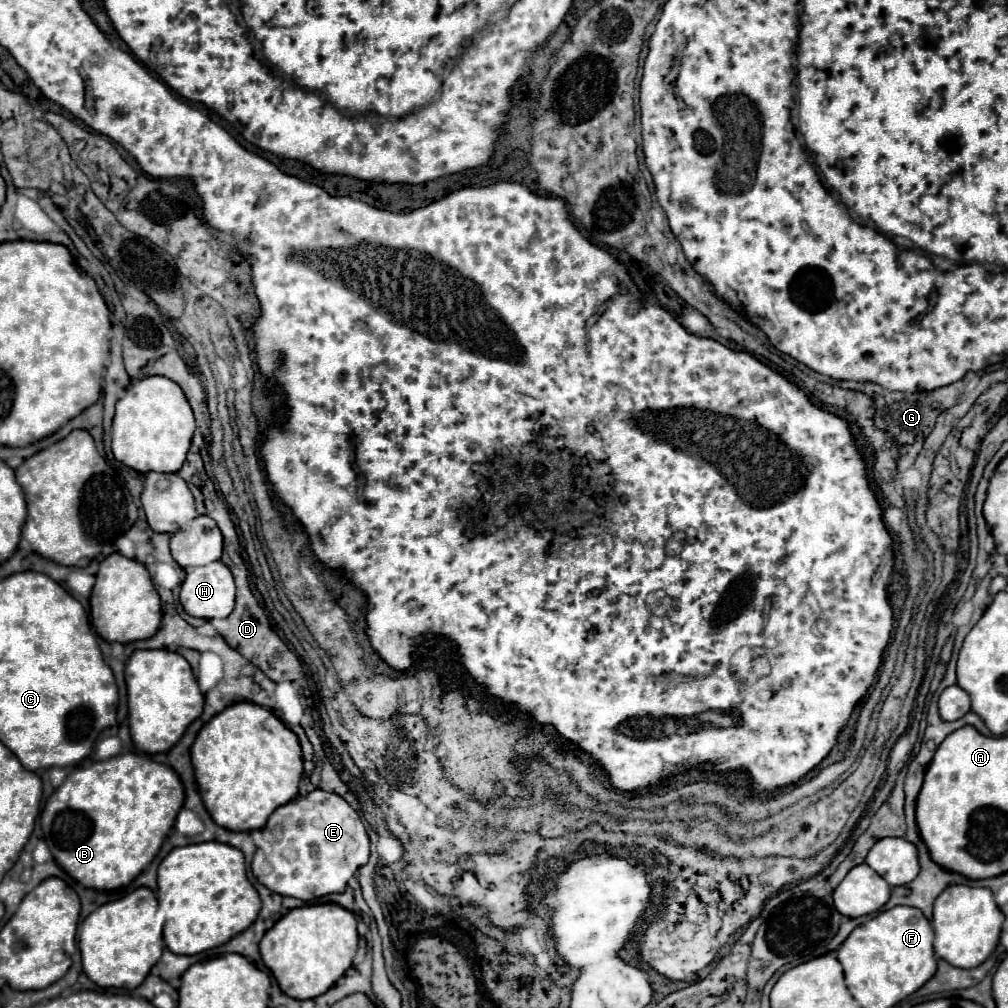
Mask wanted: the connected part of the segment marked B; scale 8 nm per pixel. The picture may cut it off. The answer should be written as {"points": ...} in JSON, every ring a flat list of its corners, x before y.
{"points":[[129,751,129,753,121,753,121,755,115,755,115,757,105,759,105,761,93,761,93,763,87,765,87,767,75,767,75,769,67,775,65,783,47,799,47,803,45,803,45,807,43,807,43,813,41,813,41,831,43,831,45,843,47,843,49,851,51,851,51,855,55,857,57,865,63,867,75,881,79,881,81,885,85,885,85,887,89,887,89,889,113,891,113,889,119,889,119,887,129,885,129,883,153,861,153,857,155,857,157,851,161,849,161,845,163,845,169,829,171,829,173,823,175,823,177,813,179,813,181,807,183,807,183,799,185,799,185,795,183,795,183,785,181,785,181,781,179,781,179,775,177,775,171,767,153,761,153,759,151,759,149,755,145,755,145,753,133,753,133,751]]}

